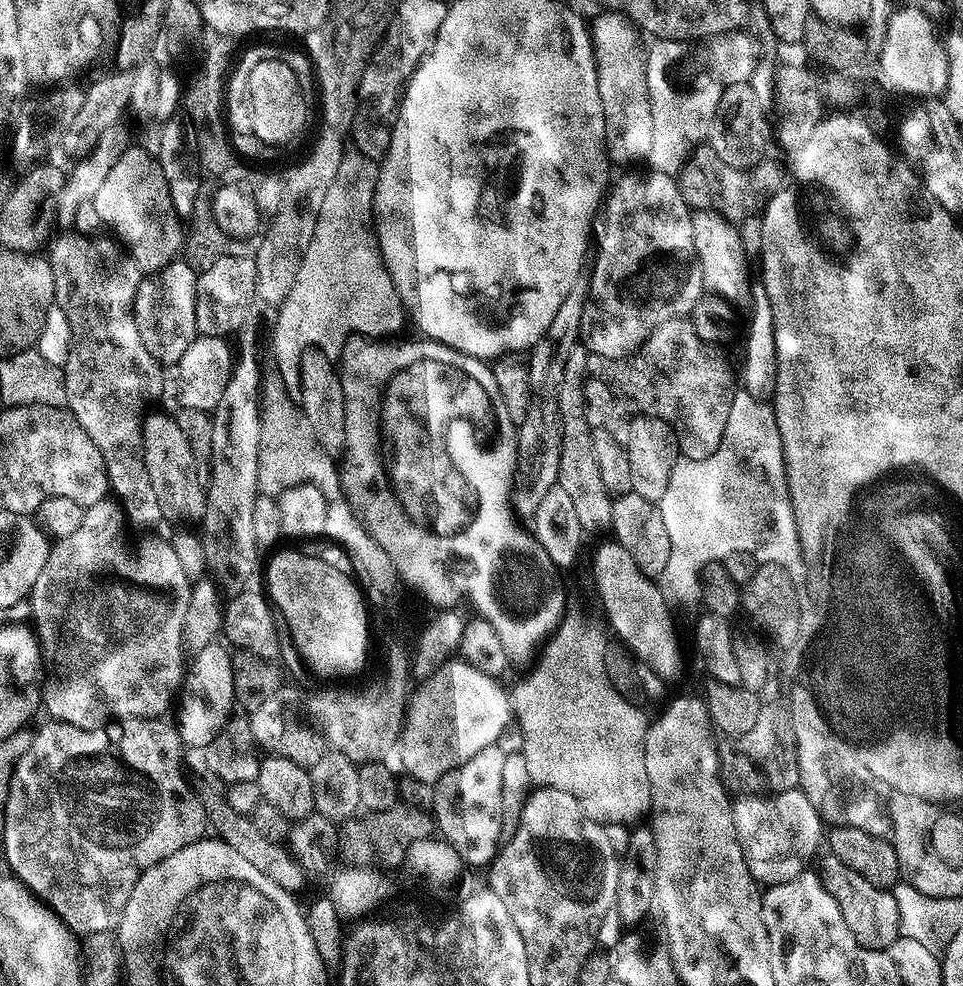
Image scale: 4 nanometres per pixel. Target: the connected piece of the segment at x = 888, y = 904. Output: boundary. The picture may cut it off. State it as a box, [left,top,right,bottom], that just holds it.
[822,855,901,948]

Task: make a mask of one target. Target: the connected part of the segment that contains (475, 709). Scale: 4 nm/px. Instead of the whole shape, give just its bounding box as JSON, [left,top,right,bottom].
[396,658,506,784]

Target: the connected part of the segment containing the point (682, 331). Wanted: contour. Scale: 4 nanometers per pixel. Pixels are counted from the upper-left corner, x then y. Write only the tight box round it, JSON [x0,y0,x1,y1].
[610,318,728,460]

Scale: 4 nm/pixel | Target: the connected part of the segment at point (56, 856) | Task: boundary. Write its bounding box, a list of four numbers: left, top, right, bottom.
[2,722,205,934]

